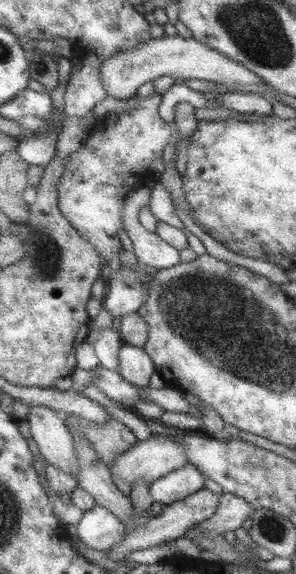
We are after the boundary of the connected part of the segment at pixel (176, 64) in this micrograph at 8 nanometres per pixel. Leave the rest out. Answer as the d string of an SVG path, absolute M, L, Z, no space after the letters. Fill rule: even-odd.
M164 34L162 38L153 38L151 41L138 45L127 51L120 51L117 56L107 58L101 62L100 71L102 84L109 96L117 99L127 99L137 93L137 89L153 81L157 77L169 76L178 81L185 79L205 79L213 81L219 88L229 91L242 91L259 94L269 101L277 101L273 92L268 88L268 83L262 80L241 63L221 55L218 51L210 48L206 43L201 43L195 38L183 38L181 36L169 36Z

